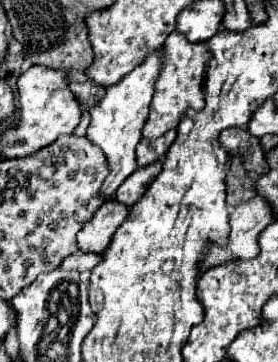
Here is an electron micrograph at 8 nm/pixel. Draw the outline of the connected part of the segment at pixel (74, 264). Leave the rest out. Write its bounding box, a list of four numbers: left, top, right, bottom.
[62,252,100,272]

